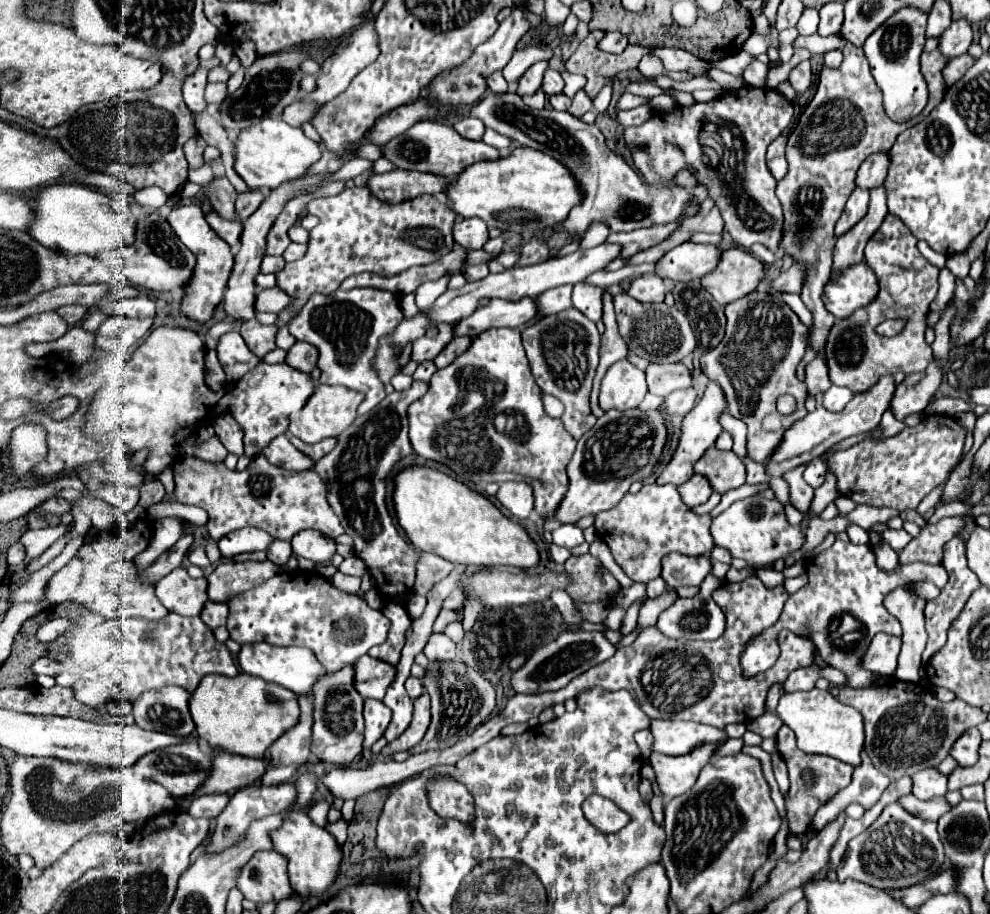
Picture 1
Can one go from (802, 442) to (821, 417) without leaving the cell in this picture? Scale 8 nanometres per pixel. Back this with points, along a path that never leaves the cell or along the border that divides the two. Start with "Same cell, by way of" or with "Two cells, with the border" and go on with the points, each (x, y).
Same cell, by way of (808, 430)

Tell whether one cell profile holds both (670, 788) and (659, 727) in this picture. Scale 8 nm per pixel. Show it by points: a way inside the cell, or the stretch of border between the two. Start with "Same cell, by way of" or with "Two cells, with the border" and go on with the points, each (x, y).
Two cells, with the border (654, 752), (669, 756), (680, 756), (687, 755), (690, 751), (695, 750), (696, 747), (703, 746), (703, 744), (717, 742), (722, 743)

